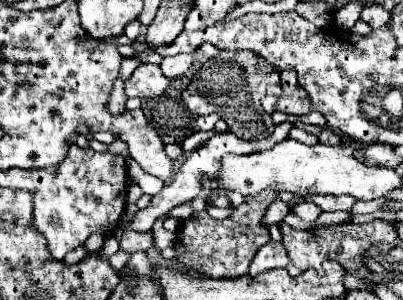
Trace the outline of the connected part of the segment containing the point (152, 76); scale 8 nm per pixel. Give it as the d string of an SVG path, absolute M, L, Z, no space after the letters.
M141 64L125 82L125 94L137 96L137 98L147 98L147 100L159 100L171 80L163 76L159 64Z

